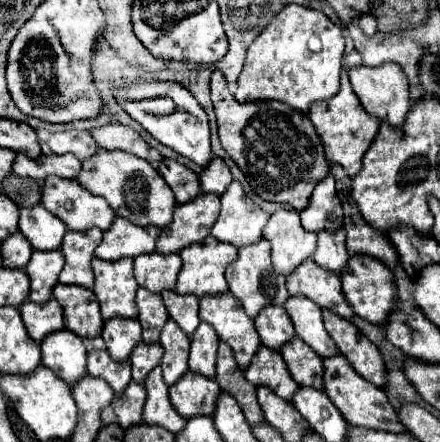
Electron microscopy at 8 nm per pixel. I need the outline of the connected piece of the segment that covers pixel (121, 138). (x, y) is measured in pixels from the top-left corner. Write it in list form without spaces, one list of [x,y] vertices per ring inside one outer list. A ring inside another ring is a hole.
[[[109,124],[103,128],[91,130],[91,134],[93,134],[95,142],[99,144],[99,148],[103,148],[103,150],[123,150],[123,152],[135,154],[147,162],[163,160],[163,156],[155,148],[145,144],[143,138],[133,128],[127,128],[121,124]]]

